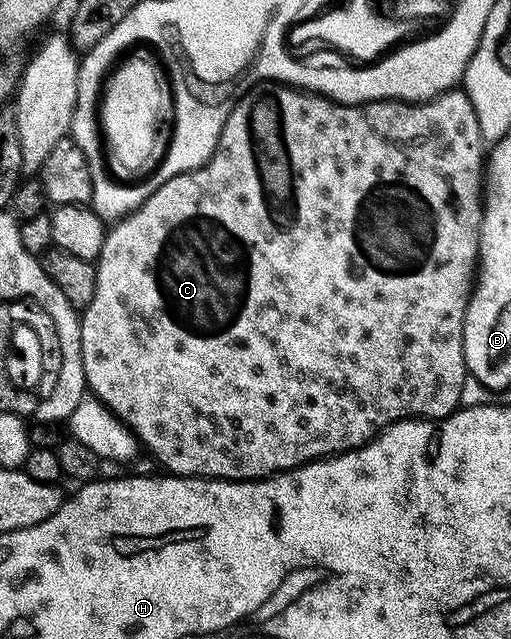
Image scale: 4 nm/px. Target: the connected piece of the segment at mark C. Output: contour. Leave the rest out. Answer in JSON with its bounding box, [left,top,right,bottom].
[80,81,486,481]

